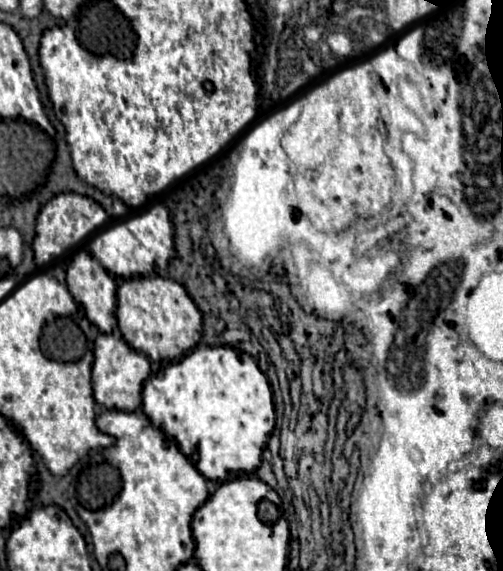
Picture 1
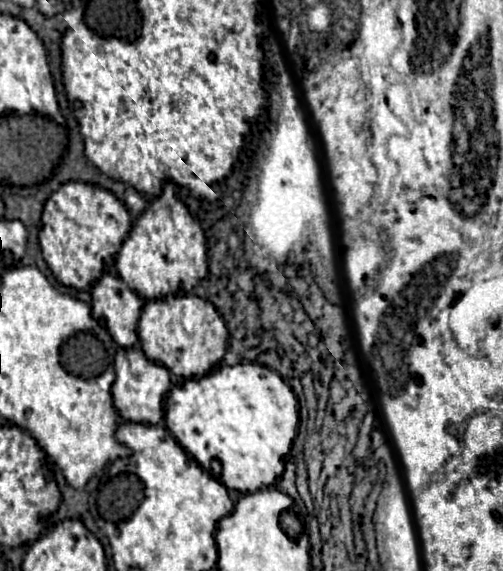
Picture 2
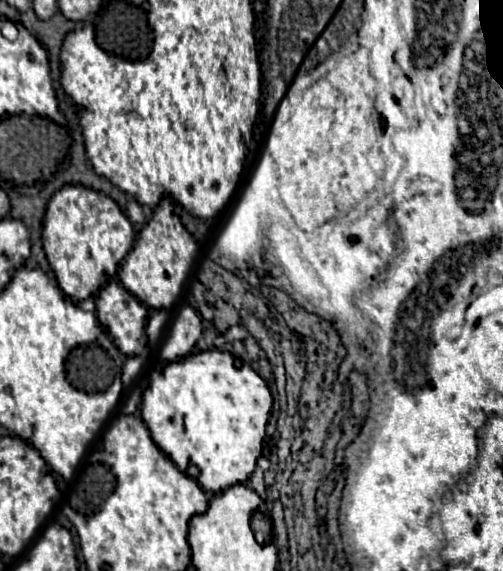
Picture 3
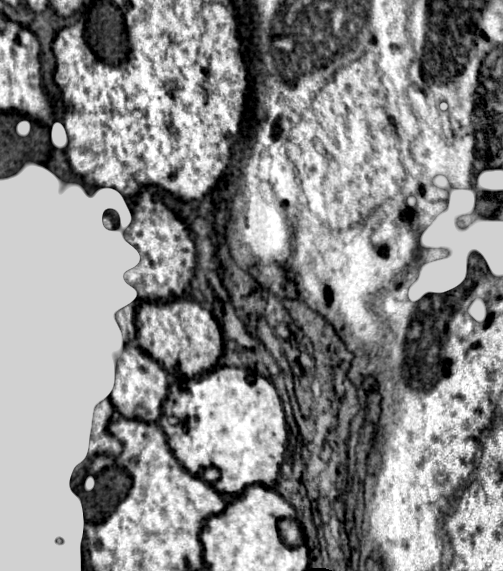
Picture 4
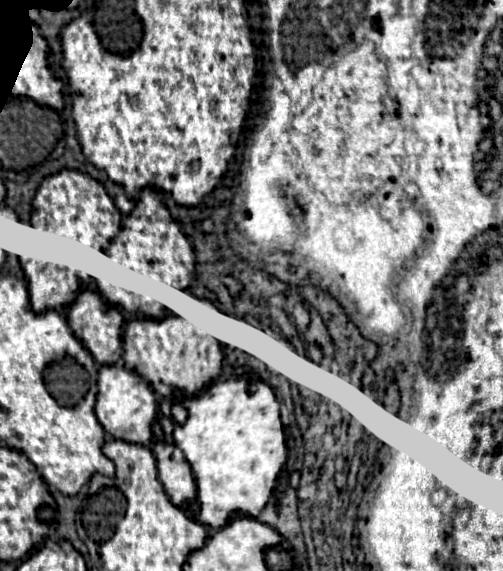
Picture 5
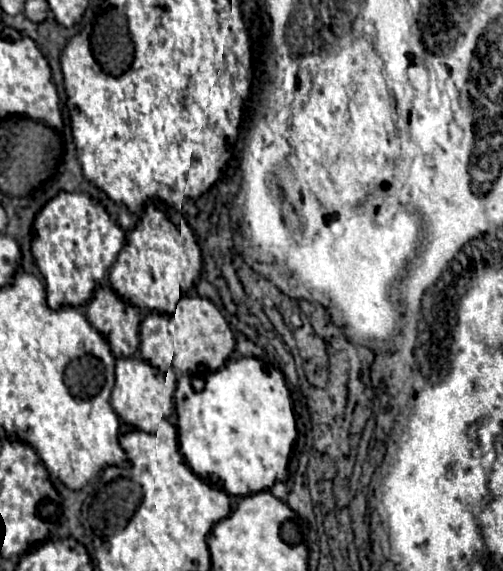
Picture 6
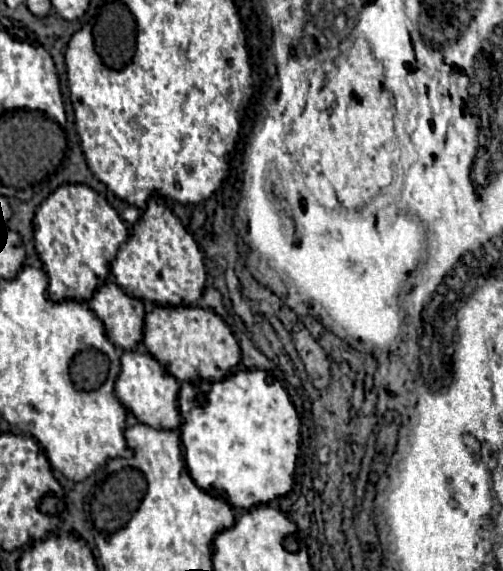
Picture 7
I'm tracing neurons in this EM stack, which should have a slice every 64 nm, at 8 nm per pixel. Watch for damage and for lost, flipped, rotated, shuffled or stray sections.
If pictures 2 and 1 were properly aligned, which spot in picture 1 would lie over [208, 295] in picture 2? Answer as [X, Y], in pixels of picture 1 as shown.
[183, 280]

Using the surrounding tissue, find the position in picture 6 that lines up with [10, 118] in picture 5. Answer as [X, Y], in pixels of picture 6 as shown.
[7, 137]

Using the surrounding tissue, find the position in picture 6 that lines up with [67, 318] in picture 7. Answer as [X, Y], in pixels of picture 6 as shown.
[66, 326]

